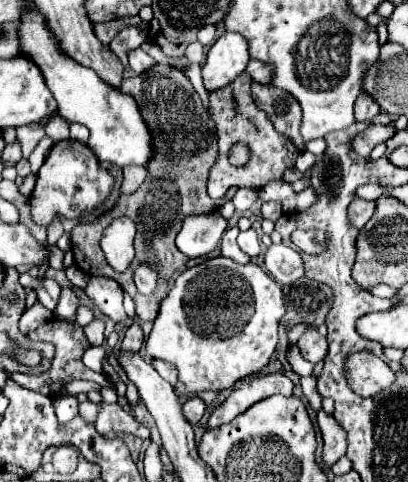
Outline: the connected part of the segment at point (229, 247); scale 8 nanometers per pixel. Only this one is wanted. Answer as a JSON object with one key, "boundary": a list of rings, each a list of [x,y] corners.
{"boundary":[[[236,225],[230,227],[230,229],[224,233],[224,237],[222,237],[222,255],[224,255],[224,257],[230,257],[230,259],[234,259],[234,261],[238,261],[238,263],[248,263],[250,257],[248,257],[246,253],[242,253],[240,247],[238,247],[238,243],[236,243],[238,233],[240,233],[240,231],[238,231]]]}

